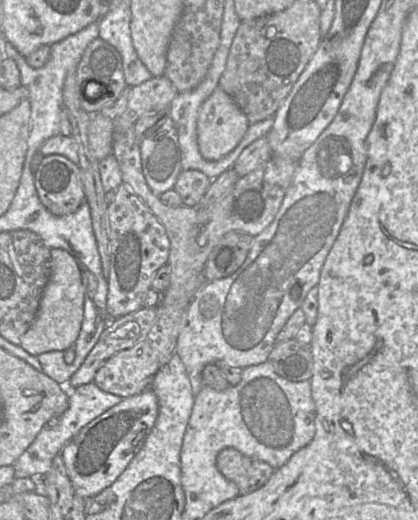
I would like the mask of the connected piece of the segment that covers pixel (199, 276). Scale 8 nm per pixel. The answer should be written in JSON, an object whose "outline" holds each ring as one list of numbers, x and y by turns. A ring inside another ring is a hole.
{"outline":[[114,120,114,126,113,155,119,164,122,181,130,186,158,218,170,240,170,280,157,305,154,325,142,341,116,352,107,359,99,367,93,380,101,390,126,398,148,389,156,373,175,353,187,308,197,290,207,281,204,277,204,267,212,249,229,232,243,231,255,237,271,224,292,182,299,161,273,156,256,170,240,177,232,189,213,205,205,209,185,205,171,207,163,203,146,182,134,124]]}

